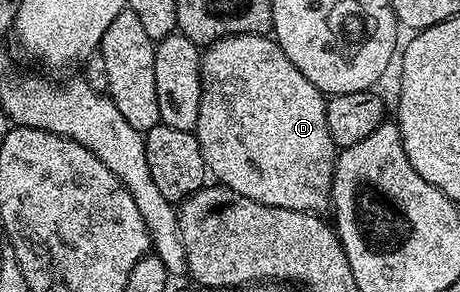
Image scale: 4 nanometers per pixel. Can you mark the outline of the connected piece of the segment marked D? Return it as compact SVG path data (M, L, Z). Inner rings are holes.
M232 35L226 39L220 39L208 44L201 56L201 100L199 101L199 121L195 128L195 134L199 141L199 149L203 153L203 161L208 174L213 175L218 184L229 187L235 193L243 197L251 197L251 201L259 201L263 205L275 205L283 209L295 209L296 211L311 211L325 213L330 210L331 196L333 194L333 174L337 164L339 148L335 141L331 141L331 133L327 129L327 113L325 112L326 96L283 53L283 49L277 40L264 35Z

